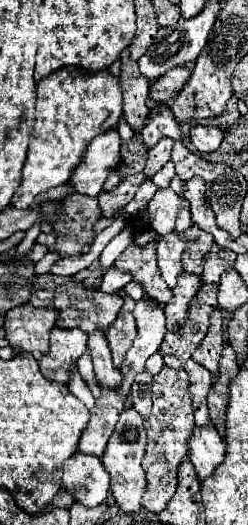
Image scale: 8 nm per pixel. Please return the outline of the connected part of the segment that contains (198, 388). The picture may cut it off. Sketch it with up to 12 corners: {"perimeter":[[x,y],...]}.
{"perimeter":[[186,361],[196,425],[208,425],[212,375]]}

